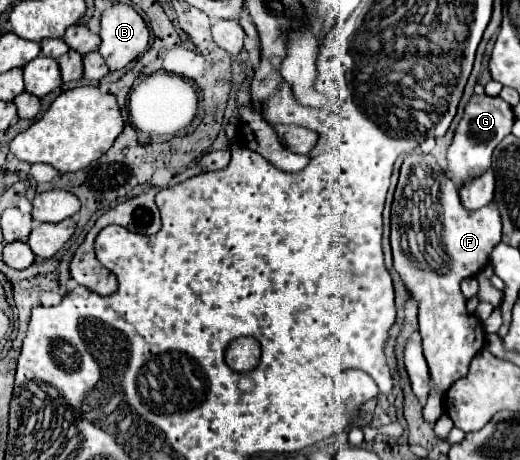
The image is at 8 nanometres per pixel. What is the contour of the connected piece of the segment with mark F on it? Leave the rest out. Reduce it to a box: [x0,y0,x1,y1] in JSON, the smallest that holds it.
[392,154,502,394]

